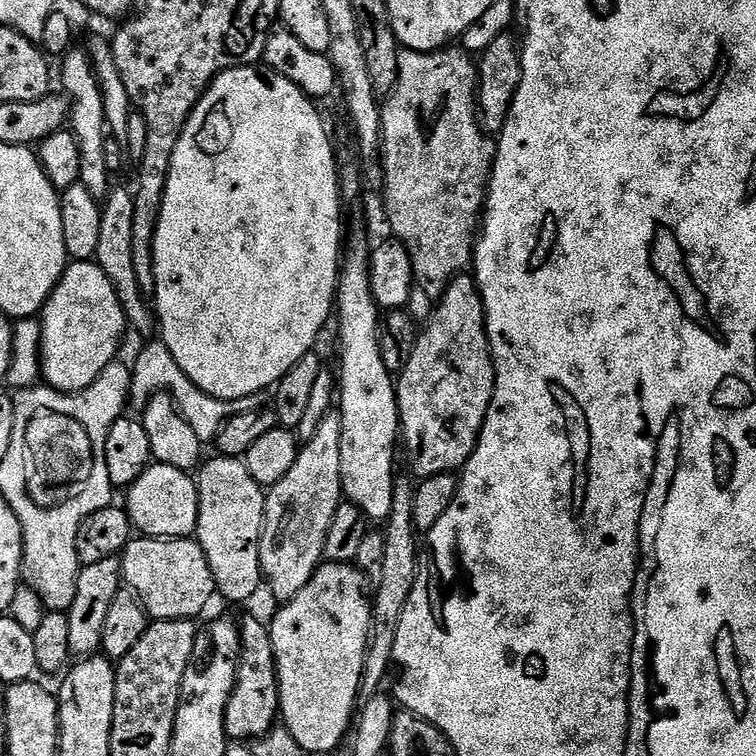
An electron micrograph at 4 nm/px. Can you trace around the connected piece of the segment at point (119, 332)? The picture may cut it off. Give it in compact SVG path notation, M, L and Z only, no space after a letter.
M73 261L52 291L40 314L41 375L57 391L80 392L115 361L120 340L127 333L127 320L117 290L100 265Z

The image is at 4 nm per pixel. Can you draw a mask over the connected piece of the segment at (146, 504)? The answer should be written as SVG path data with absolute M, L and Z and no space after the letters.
M153 462L127 489L126 511L132 527L141 537L158 540L182 540L191 537L198 526L198 490L196 480L181 469Z

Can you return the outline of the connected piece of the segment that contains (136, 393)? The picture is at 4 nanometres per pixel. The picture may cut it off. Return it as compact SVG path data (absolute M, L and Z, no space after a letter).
M162 342L155 343L146 345L141 350L136 364L133 363L131 365L131 407L136 407L136 410L143 409L149 398L157 396L160 392L167 392L175 400L178 411L187 418L190 426L193 427L195 434L202 442L215 441L216 436L224 426L225 420L229 420L237 412L249 411L250 404L248 400L233 400L229 402L226 400L215 400L213 396L207 396L202 389L194 386L194 382L190 382L190 378L186 378L186 374L182 374L178 362L174 362L174 354L170 354L168 347Z

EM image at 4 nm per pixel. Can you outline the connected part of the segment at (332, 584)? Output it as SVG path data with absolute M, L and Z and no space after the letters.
M321 563L315 574L298 590L293 600L270 620L274 658L280 687L280 715L283 727L294 734L294 742L305 754L332 752L349 735L361 699L360 683L364 677L364 659L372 634L372 606L360 569L351 563Z

